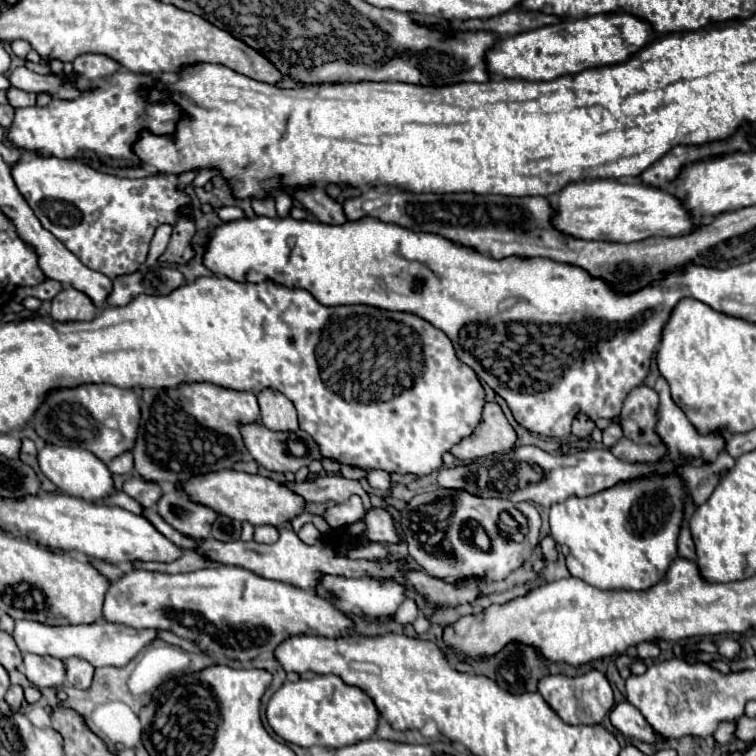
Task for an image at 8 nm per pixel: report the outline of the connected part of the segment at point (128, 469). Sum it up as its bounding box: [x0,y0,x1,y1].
[107,453,133,473]

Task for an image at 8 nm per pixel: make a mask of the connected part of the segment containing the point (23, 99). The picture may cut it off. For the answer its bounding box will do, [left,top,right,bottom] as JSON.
[7,87,37,109]

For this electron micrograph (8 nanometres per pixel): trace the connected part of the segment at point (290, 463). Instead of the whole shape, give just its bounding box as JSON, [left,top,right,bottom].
[239,423,321,473]

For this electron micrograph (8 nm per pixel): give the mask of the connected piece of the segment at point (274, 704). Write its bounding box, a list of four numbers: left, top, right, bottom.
[267,675,379,747]

